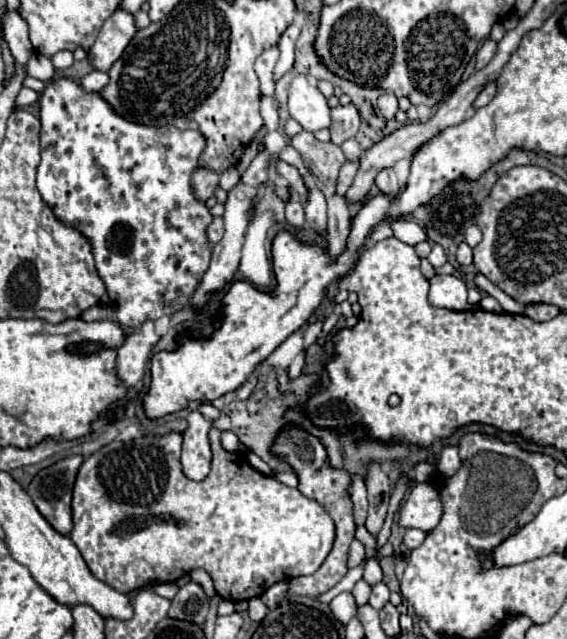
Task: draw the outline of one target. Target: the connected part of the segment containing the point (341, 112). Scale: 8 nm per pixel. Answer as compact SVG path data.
M353 104L349 106L337 106L331 110L331 142L343 144L345 140L353 138L359 130L359 112Z

